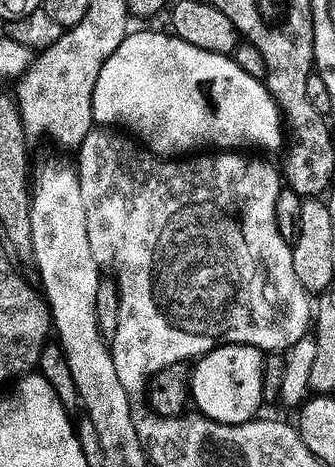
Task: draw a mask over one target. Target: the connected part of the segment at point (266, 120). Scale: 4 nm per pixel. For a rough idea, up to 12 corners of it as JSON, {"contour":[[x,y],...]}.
{"contour":[[128,33],[96,123],[163,160],[282,151],[285,118],[234,57]]}

